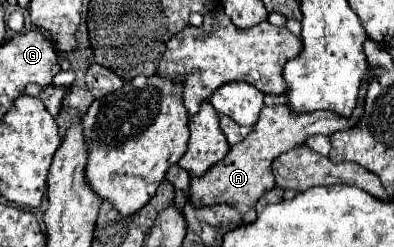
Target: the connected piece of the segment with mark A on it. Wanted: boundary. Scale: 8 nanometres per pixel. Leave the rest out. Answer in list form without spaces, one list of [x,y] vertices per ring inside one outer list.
[[[367,73],[367,79],[365,79],[365,83],[361,85],[361,91],[359,91],[359,105],[357,105],[357,119],[355,117],[351,117],[351,119],[345,119],[345,117],[339,117],[339,115],[335,115],[335,113],[331,113],[331,111],[313,111],[313,113],[291,113],[291,109],[285,105],[285,103],[279,103],[279,105],[275,105],[275,107],[263,107],[261,109],[261,115],[259,115],[259,121],[253,125],[253,131],[249,133],[249,137],[245,137],[241,143],[237,143],[237,145],[233,145],[231,149],[229,149],[229,153],[219,161],[219,163],[215,163],[205,175],[201,175],[201,177],[191,177],[191,185],[189,185],[189,201],[191,201],[191,205],[215,205],[215,203],[229,203],[229,205],[233,205],[233,207],[237,207],[237,211],[239,213],[247,213],[249,209],[253,209],[255,207],[255,203],[259,201],[259,197],[263,197],[267,191],[271,191],[273,187],[275,187],[275,181],[273,181],[273,175],[271,175],[271,163],[273,163],[273,159],[277,157],[277,155],[281,155],[281,153],[285,153],[285,151],[289,151],[289,149],[293,149],[295,145],[301,145],[309,135],[317,135],[317,133],[323,133],[323,135],[331,135],[331,133],[335,133],[335,131],[345,131],[345,129],[349,129],[349,127],[353,127],[357,121],[359,121],[359,117],[361,117],[361,113],[363,113],[363,99],[365,99],[365,91],[367,91],[367,83],[371,81],[371,77],[373,77],[373,73]]]

